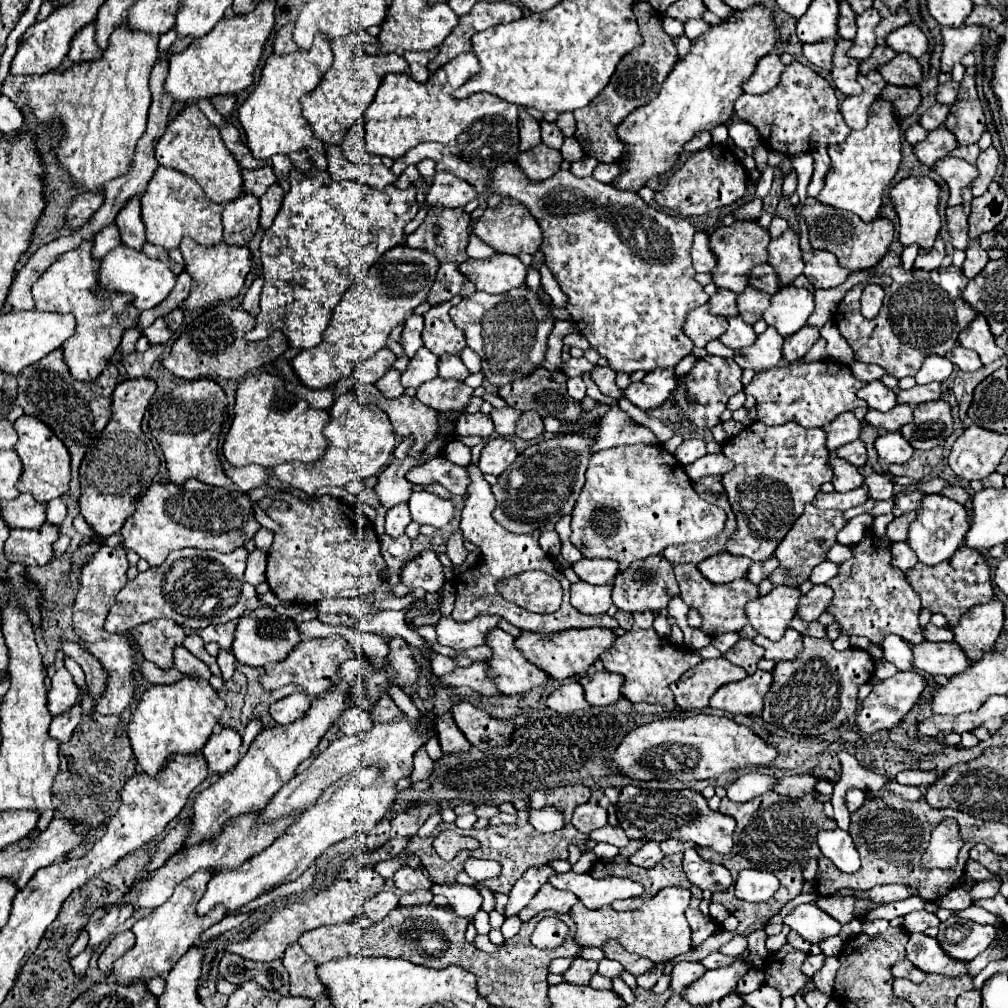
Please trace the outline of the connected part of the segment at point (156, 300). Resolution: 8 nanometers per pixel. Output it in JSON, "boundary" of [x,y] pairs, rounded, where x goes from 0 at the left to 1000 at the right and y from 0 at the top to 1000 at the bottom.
{"boundary":[[[117,244],[107,254],[103,254],[97,270],[97,284],[101,288],[113,290],[113,292],[131,292],[131,302],[135,302],[137,308],[149,308],[155,302],[159,302],[173,286],[175,274],[169,270],[169,266],[159,258],[149,258],[143,250],[135,250],[127,244]]]}

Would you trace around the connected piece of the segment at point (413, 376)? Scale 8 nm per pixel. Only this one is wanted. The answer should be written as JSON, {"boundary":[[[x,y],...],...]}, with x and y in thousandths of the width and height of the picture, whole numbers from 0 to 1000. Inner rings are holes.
{"boundary":[[[417,345],[417,349],[413,349],[413,353],[407,357],[403,369],[399,371],[399,383],[415,385],[421,379],[433,375],[435,373],[433,359],[435,359],[435,355],[425,345]]]}

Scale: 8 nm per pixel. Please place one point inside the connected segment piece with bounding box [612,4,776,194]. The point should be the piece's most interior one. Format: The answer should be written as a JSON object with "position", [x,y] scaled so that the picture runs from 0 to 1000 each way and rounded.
{"position":[693,93]}

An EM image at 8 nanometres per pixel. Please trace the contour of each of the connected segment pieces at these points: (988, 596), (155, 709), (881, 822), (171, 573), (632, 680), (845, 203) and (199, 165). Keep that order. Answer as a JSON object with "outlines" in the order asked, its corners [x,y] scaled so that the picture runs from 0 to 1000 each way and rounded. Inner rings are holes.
{"outlines":[[[[952,542],[944,554],[937,556],[935,560],[929,562],[919,562],[911,558],[905,565],[899,567],[901,577],[905,579],[907,587],[915,595],[915,603],[921,603],[925,609],[933,607],[938,611],[940,621],[946,623],[952,617],[952,611],[960,607],[968,599],[978,599],[988,593],[986,583],[984,583],[984,569],[982,562],[976,556],[976,552],[960,542]]],[[[183,671],[175,679],[157,679],[145,685],[137,696],[131,716],[127,718],[127,732],[141,764],[147,770],[155,770],[169,750],[196,748],[214,726],[222,702],[222,694],[206,679],[206,675],[200,673],[194,675],[190,671]]],[[[879,784],[861,786],[861,796],[857,796],[857,800],[853,800],[853,804],[845,808],[841,823],[849,833],[849,841],[855,849],[855,861],[847,867],[837,867],[823,853],[815,851],[812,855],[812,871],[810,871],[812,887],[813,889],[827,887],[833,881],[863,883],[873,877],[901,877],[909,881],[911,889],[917,893],[931,893],[938,889],[956,869],[956,861],[950,859],[946,863],[919,863],[913,859],[913,849],[919,843],[925,823],[937,812],[940,812],[940,806],[923,802],[923,798],[917,792],[903,796]]],[[[183,544],[171,548],[163,560],[147,563],[145,567],[137,569],[129,575],[115,591],[113,601],[105,613],[107,627],[129,627],[133,621],[155,615],[155,613],[169,613],[183,623],[200,625],[208,619],[222,619],[228,615],[236,615],[240,609],[250,607],[254,603],[264,601],[250,579],[242,575],[246,548],[244,544],[234,544],[228,550],[220,550],[214,546],[196,546],[196,544]],[[200,554],[200,565],[185,565],[183,560],[192,563],[194,556]]],[[[629,607],[629,621],[627,625],[623,625],[619,631],[615,631],[611,635],[611,639],[607,639],[607,643],[603,647],[599,647],[599,651],[595,651],[595,655],[599,657],[603,667],[613,667],[621,673],[617,688],[625,694],[625,696],[641,696],[641,698],[651,698],[663,704],[669,704],[669,690],[665,687],[665,677],[673,675],[681,665],[685,665],[687,661],[690,661],[696,653],[683,643],[673,643],[667,637],[655,633],[647,621],[649,617],[649,609],[647,607]]],[[[871,97],[863,107],[861,125],[857,129],[843,131],[841,139],[835,143],[821,145],[821,153],[825,157],[825,165],[817,179],[817,188],[812,192],[812,198],[831,208],[843,208],[857,220],[871,216],[877,190],[883,187],[883,181],[889,175],[895,159],[893,123],[885,103],[881,103],[877,97]]],[[[194,103],[187,105],[181,113],[177,113],[167,123],[163,137],[159,137],[155,143],[155,159],[159,161],[159,165],[173,167],[173,169],[192,177],[198,183],[198,187],[202,188],[204,196],[210,200],[226,202],[226,200],[234,198],[234,194],[238,194],[238,190],[240,190],[240,183],[242,183],[240,167],[236,165],[230,151],[222,145],[222,139],[220,139],[216,127],[206,121],[206,117],[198,111],[198,107]]]]}

